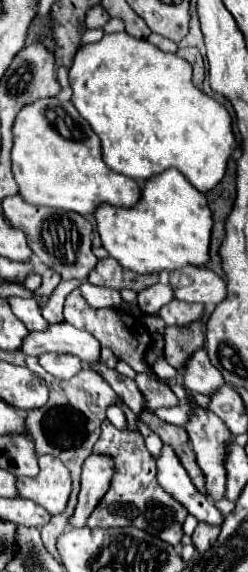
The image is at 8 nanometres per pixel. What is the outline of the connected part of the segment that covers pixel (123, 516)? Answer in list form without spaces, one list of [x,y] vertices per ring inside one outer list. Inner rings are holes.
[[[102,422],[102,434],[94,444],[94,454],[110,456],[114,462],[114,476],[110,490],[104,494],[96,510],[90,514],[86,526],[90,528],[116,528],[116,526],[136,526],[162,538],[170,546],[178,546],[182,538],[182,522],[186,510],[166,494],[156,480],[154,460],[144,446],[144,438],[138,432],[118,430],[112,422]]]

